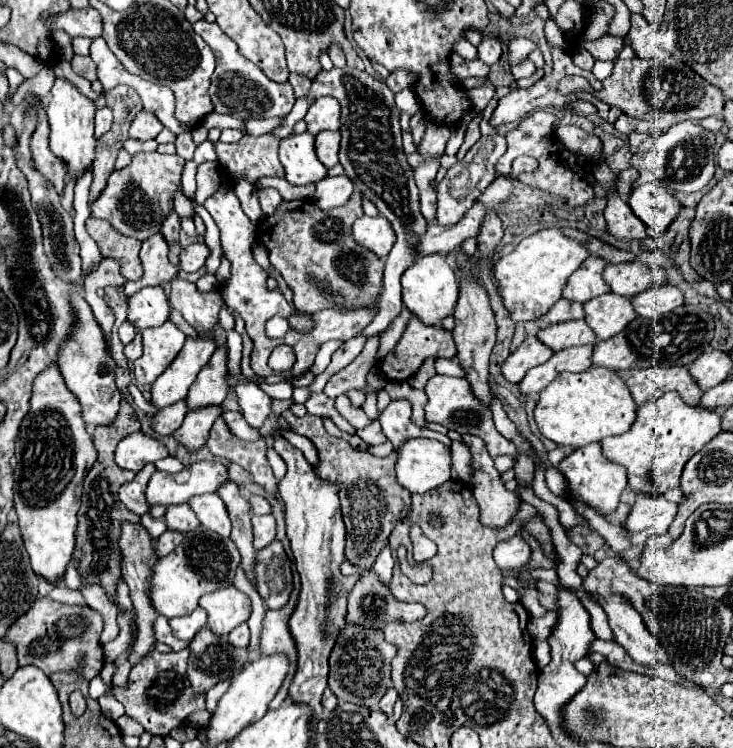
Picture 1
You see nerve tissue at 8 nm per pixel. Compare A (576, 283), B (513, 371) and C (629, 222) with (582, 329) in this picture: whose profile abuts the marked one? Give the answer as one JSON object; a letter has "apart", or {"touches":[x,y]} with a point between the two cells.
{"A":"apart","B":{"touches":[544,345]},"C":"apart"}

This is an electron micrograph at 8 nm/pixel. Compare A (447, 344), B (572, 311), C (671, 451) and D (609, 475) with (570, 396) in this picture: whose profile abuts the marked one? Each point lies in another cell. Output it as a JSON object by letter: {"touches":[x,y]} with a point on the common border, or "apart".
{"A":"apart","B":"apart","C":{"touches":[623,432]},"D":{"touches":[587,444]}}

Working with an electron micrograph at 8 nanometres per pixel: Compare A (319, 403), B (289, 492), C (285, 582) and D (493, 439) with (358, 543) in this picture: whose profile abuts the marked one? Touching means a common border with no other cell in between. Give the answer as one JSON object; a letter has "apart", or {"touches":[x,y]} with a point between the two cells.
{"A":{"touches":[315,415]},"B":{"touches":[339,505]},"C":"apart","D":"apart"}

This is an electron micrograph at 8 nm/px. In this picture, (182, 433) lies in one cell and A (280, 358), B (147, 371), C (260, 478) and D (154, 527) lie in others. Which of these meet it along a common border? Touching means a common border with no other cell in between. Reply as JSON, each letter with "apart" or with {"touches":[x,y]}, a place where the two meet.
{"A":"apart","B":"apart","C":{"touches":[210,429]},"D":"apart"}

